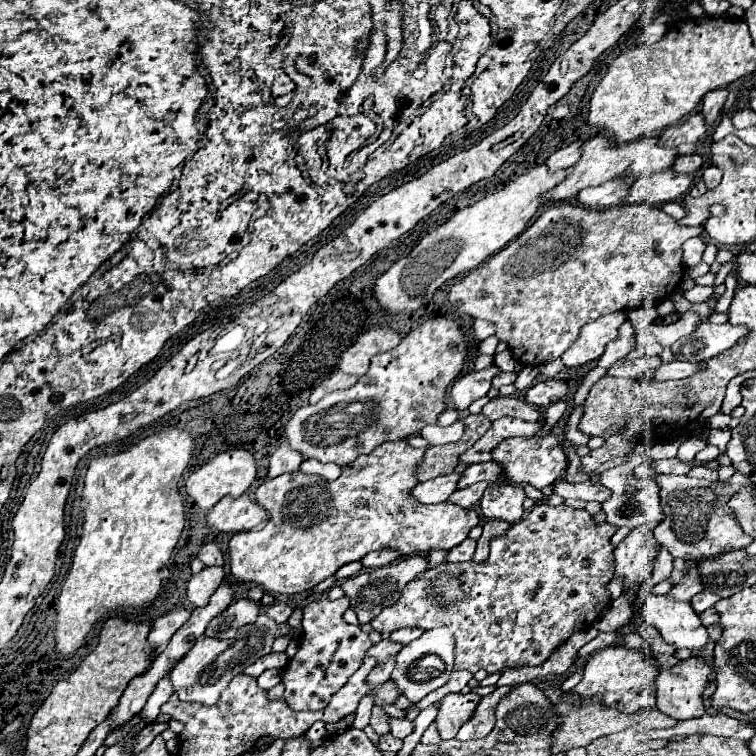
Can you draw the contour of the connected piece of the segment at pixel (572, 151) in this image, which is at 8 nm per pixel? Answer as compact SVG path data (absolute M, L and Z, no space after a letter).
M574 142L570 146L564 146L560 150L556 150L548 160L546 160L546 166L548 166L548 172L558 172L558 170L566 170L570 166L574 166L580 158L580 144L582 142Z

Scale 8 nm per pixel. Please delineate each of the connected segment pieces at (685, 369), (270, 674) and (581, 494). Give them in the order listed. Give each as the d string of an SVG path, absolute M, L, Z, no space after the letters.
M662 362L656 368L654 380L662 382L662 380L670 380L670 378L686 378L690 374L694 374L700 368L700 364L688 364L688 362Z
M266 670L266 672L262 672L262 676L258 678L258 686L262 688L266 688L266 690L270 690L270 688L274 688L278 682L280 682L280 678L282 678L282 670Z
M556 482L554 484L554 492L562 498L578 498L584 502L596 500L596 502L606 502L610 498L610 490L600 486L600 484L590 484L590 482L582 482L582 484L568 484L568 482Z

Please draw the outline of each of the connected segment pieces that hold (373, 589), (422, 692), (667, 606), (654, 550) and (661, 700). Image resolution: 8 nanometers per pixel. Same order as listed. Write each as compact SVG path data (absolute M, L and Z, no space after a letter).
M408 556L408 558L400 558L388 566L376 568L376 570L362 570L356 576L348 578L342 582L342 590L344 594L350 598L350 608L358 614L360 624L370 622L370 618L376 614L378 608L382 608L384 604L394 604L394 600L398 600L398 596L402 594L402 588L414 578L418 576L422 570L428 568L428 560L424 556Z
M446 626L432 628L400 650L400 654L396 656L396 668L390 678L402 692L402 696L406 696L410 702L420 702L426 694L448 682L452 664L454 664L454 640L450 630Z
M650 594L640 614L658 628L664 642L678 650L688 648L698 652L710 642L706 628L688 602L676 602L666 596Z
M656 522L632 528L614 550L616 574L626 576L626 590L632 582L648 578L654 568L654 560L662 548L662 544L654 538L654 528Z
M691 656L672 668L660 668L656 676L658 710L676 718L698 718L706 712L702 692L710 674L704 657Z

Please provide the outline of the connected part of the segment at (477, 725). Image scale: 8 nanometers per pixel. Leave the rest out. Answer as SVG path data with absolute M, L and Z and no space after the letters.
M502 686L502 688L496 688L488 696L482 696L476 710L474 710L474 714L472 714L472 718L462 724L456 738L458 740L472 740L472 738L486 736L494 728L494 722L496 722L496 716L494 716L496 704L508 690L510 690L508 686Z

